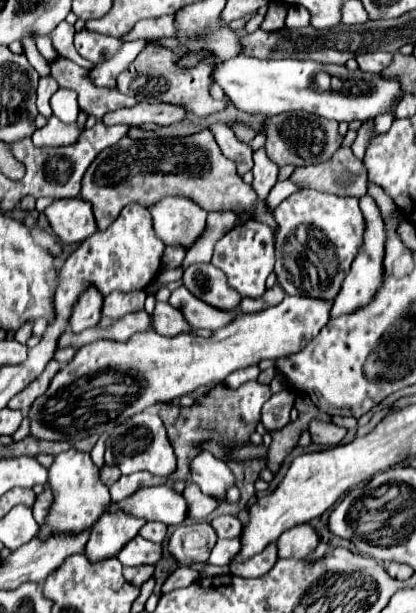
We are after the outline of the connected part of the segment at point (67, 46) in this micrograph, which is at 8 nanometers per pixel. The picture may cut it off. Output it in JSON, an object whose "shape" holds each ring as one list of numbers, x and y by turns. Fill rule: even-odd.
{"shape":[[65,20,51,32,51,40,53,40,53,46,57,48,57,52,59,52,63,58,69,58,69,60,73,60,75,64,79,64,79,66,83,66,83,68,89,70,93,64,85,62,85,58,79,56,79,52,77,52,75,46,73,46,73,36,75,36,75,28,73,28,69,22,65,22]]}

